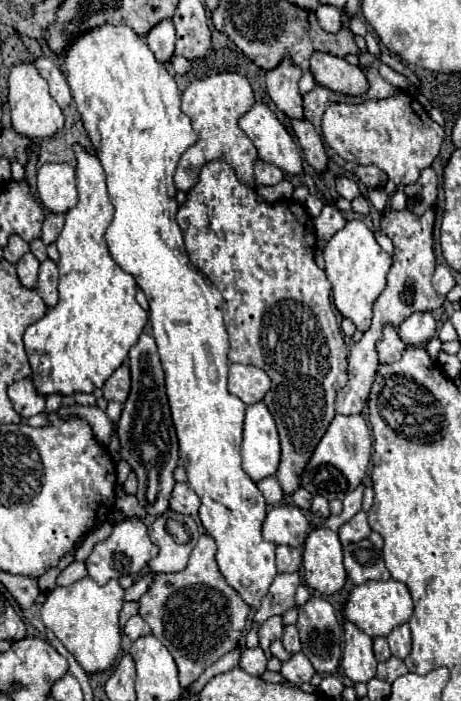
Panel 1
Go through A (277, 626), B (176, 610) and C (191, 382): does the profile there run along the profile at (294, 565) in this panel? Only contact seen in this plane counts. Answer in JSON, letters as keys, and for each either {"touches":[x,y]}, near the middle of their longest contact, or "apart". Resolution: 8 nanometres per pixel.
{"A":"apart","B":"apart","C":{"touches":[275,560]}}

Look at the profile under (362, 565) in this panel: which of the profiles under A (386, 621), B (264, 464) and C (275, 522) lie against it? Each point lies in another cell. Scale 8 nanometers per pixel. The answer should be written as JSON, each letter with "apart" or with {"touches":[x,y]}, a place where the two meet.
{"A":{"touches":[370,581]},"B":"apart","C":"apart"}

